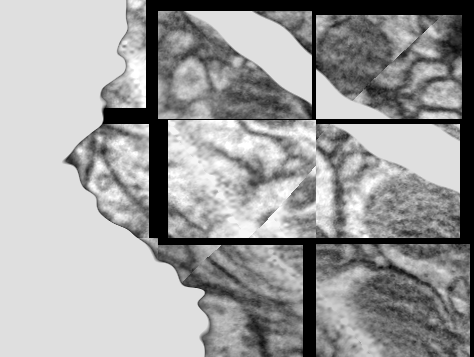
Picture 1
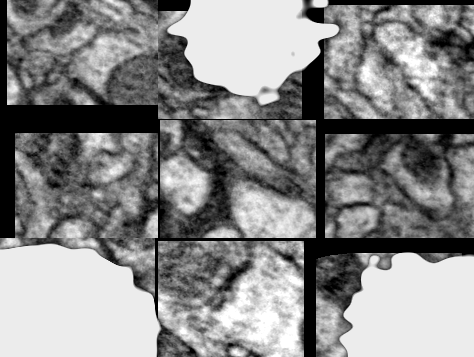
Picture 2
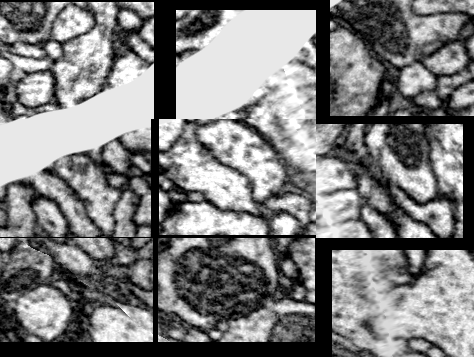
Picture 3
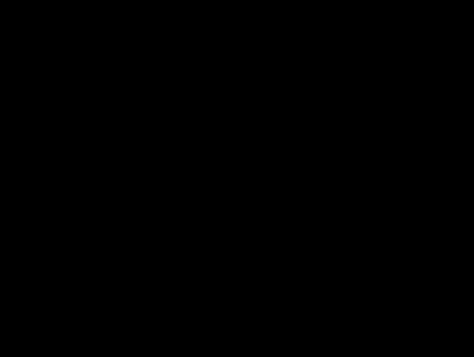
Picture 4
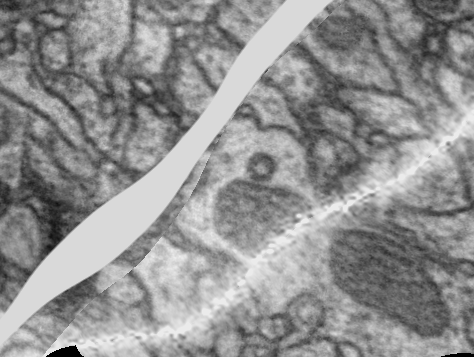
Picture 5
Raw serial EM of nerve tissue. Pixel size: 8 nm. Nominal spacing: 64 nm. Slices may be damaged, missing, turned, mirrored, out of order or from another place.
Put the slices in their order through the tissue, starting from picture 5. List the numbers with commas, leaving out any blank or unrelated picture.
5, 3, 2, 1

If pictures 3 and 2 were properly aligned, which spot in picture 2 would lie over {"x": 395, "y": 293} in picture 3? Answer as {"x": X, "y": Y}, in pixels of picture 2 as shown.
{"x": 211, "y": 296}

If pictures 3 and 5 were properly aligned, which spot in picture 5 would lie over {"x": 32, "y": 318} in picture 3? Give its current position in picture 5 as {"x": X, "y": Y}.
{"x": 11, "y": 246}

